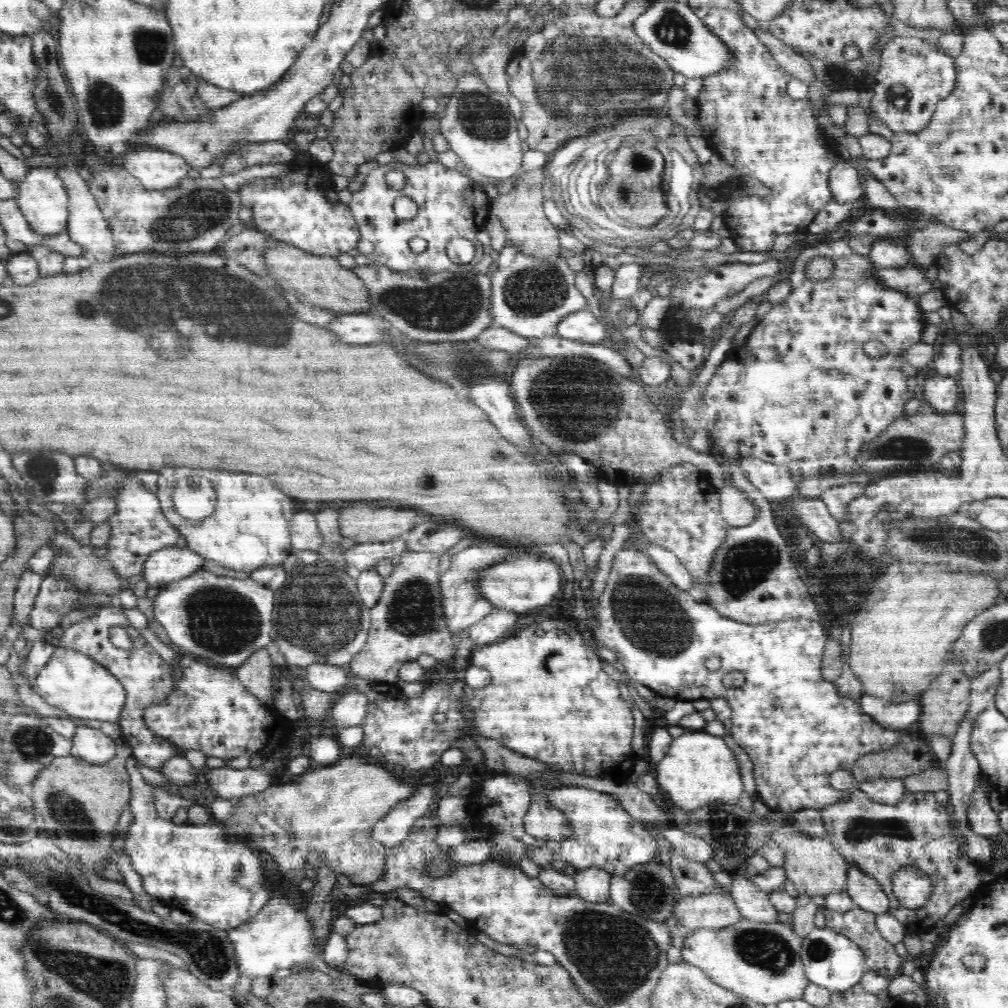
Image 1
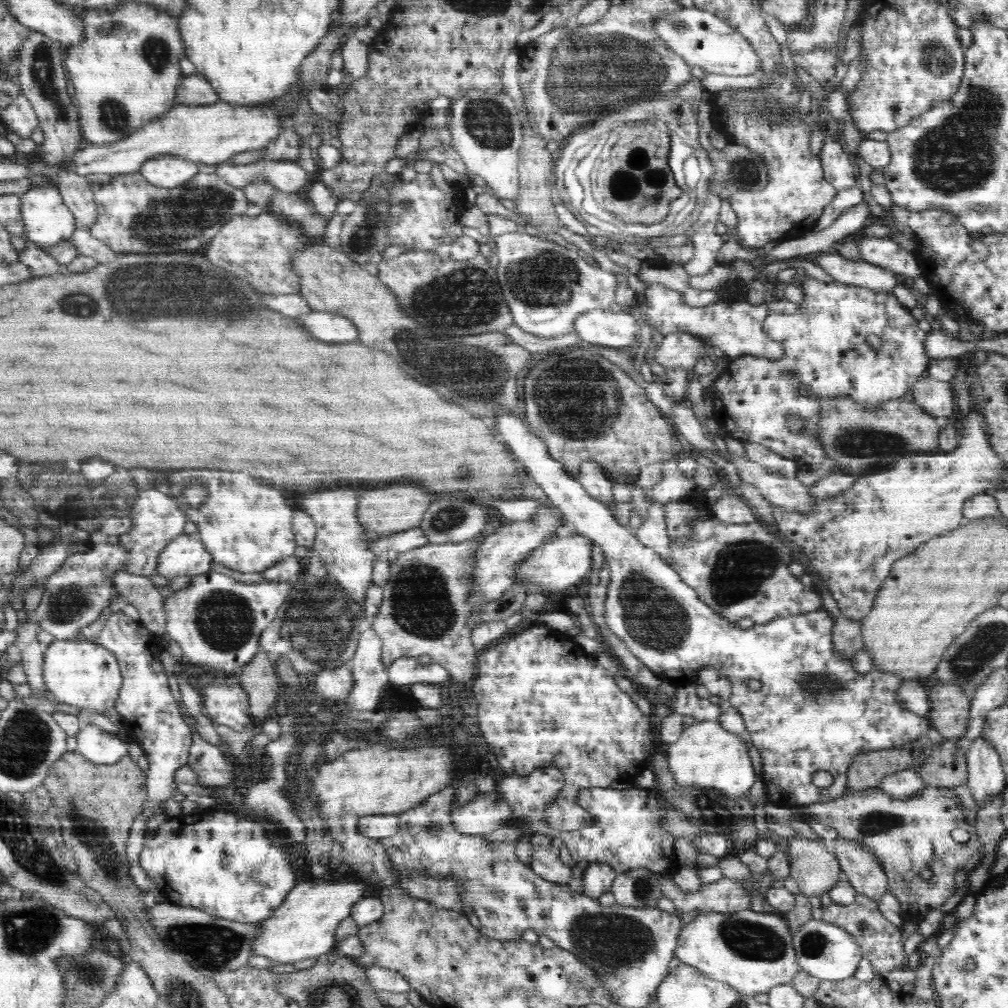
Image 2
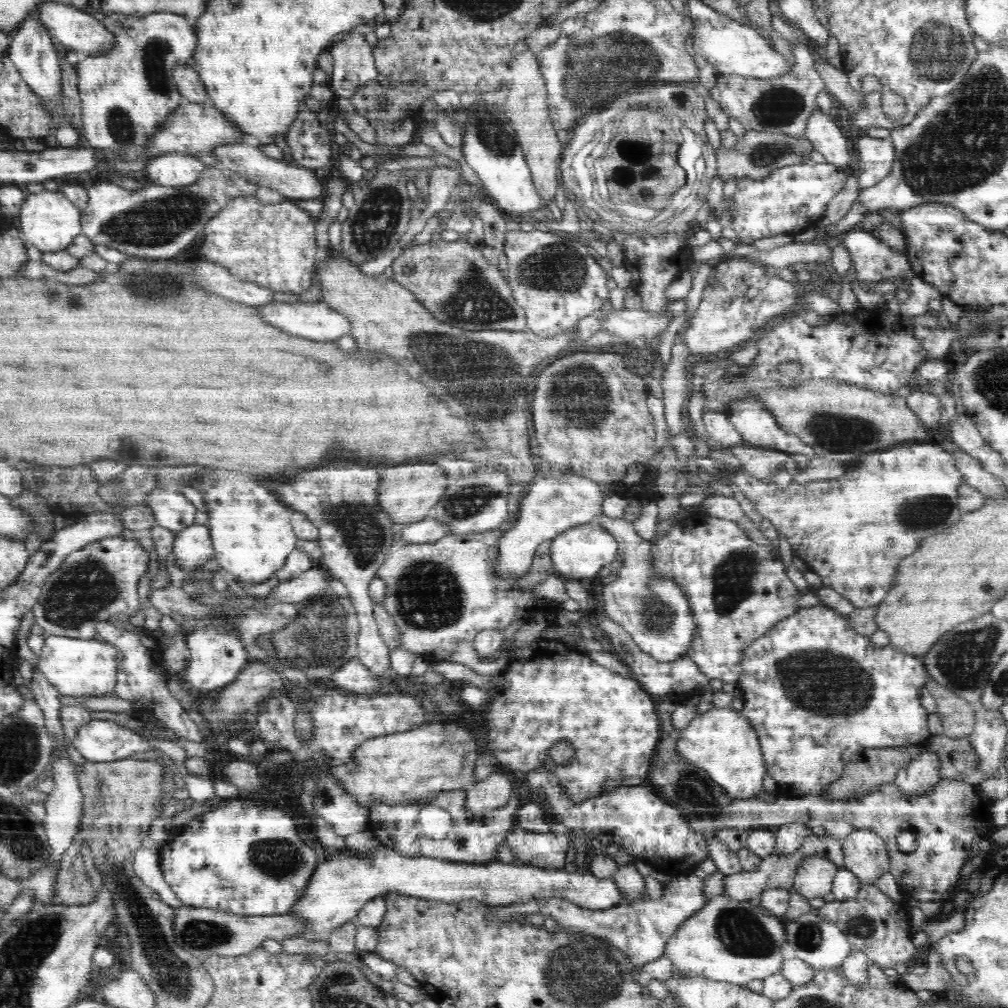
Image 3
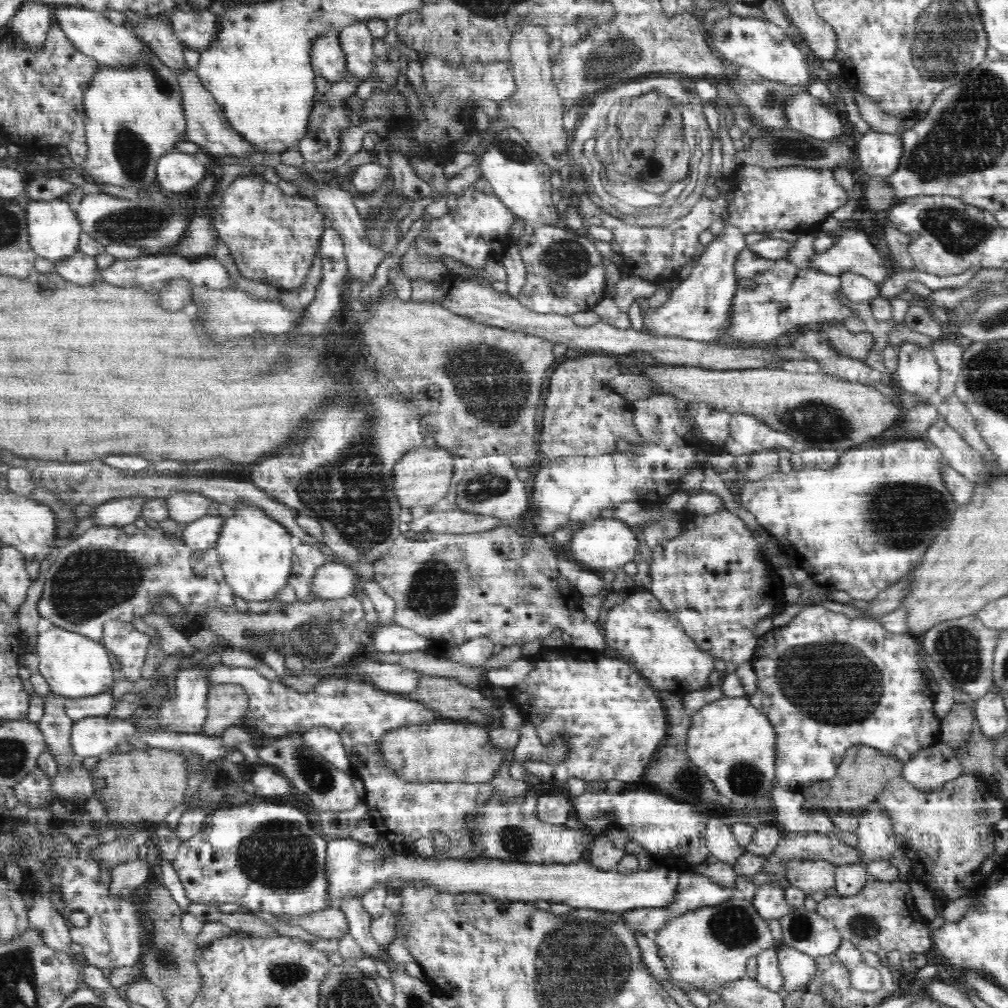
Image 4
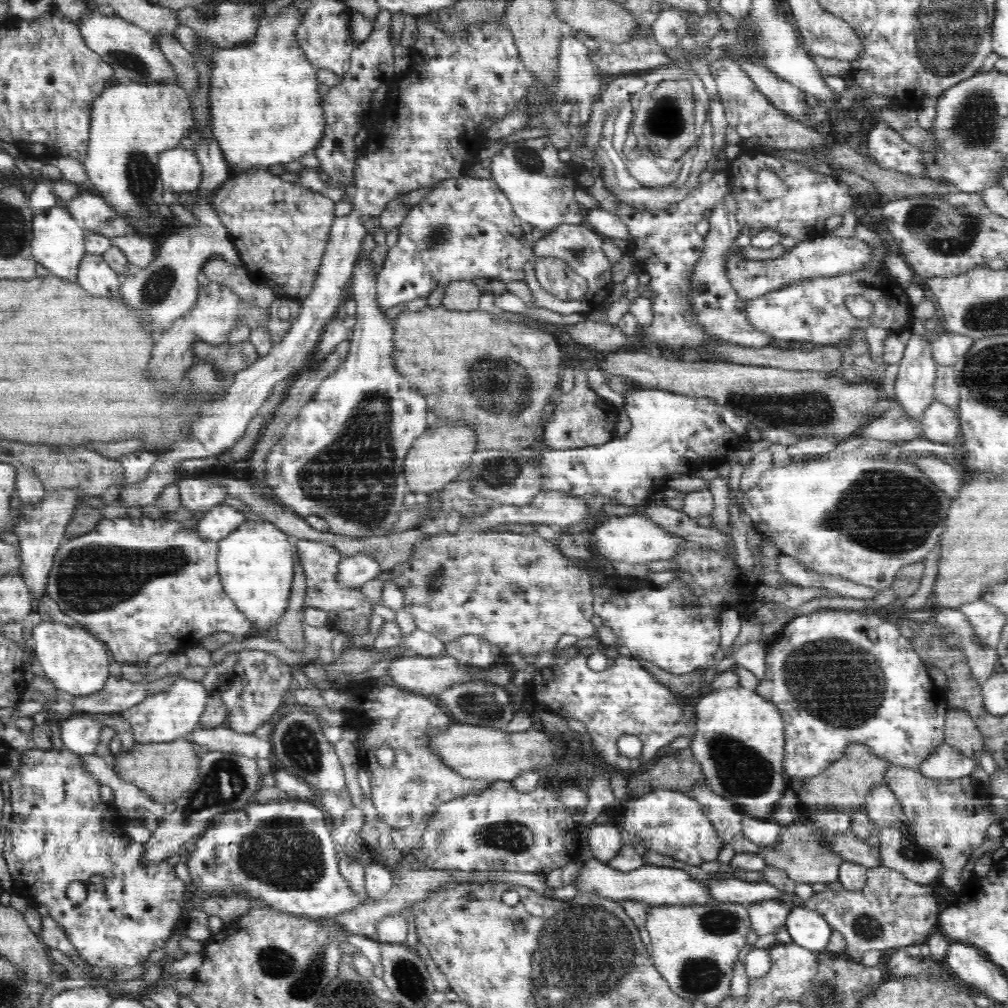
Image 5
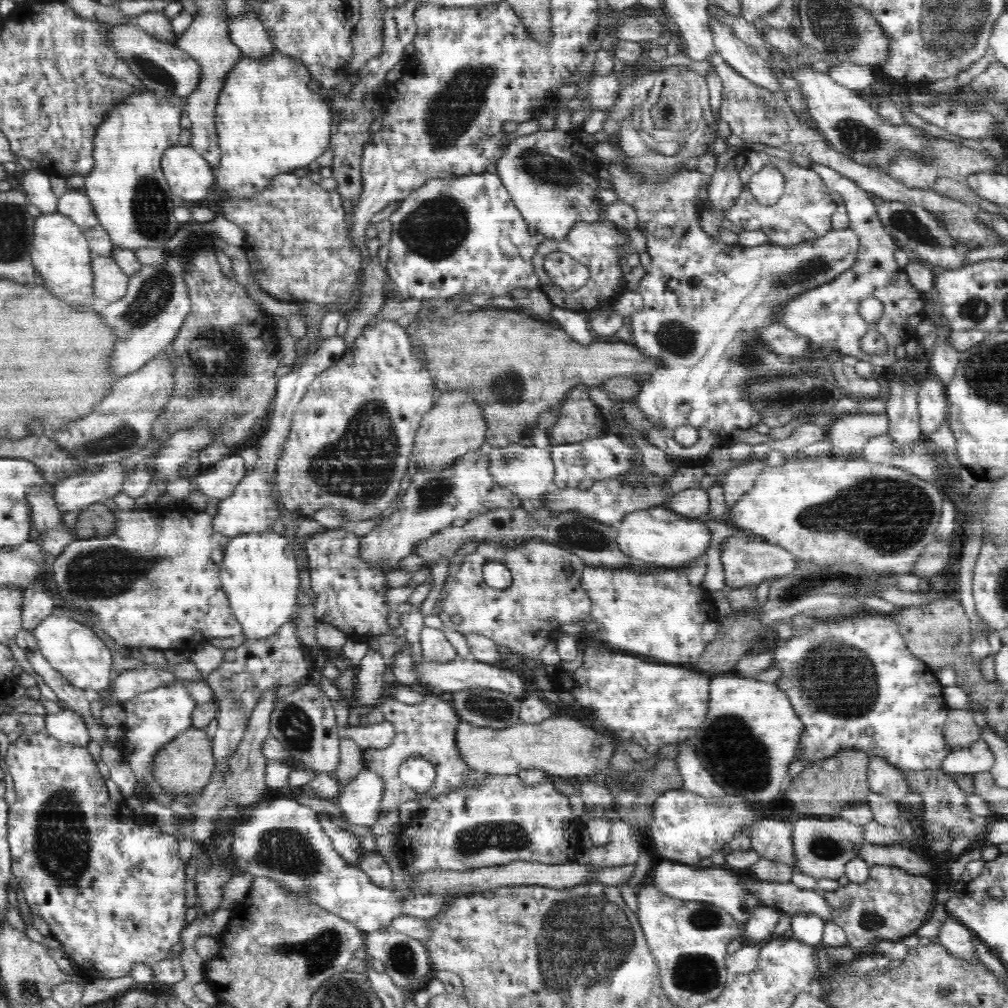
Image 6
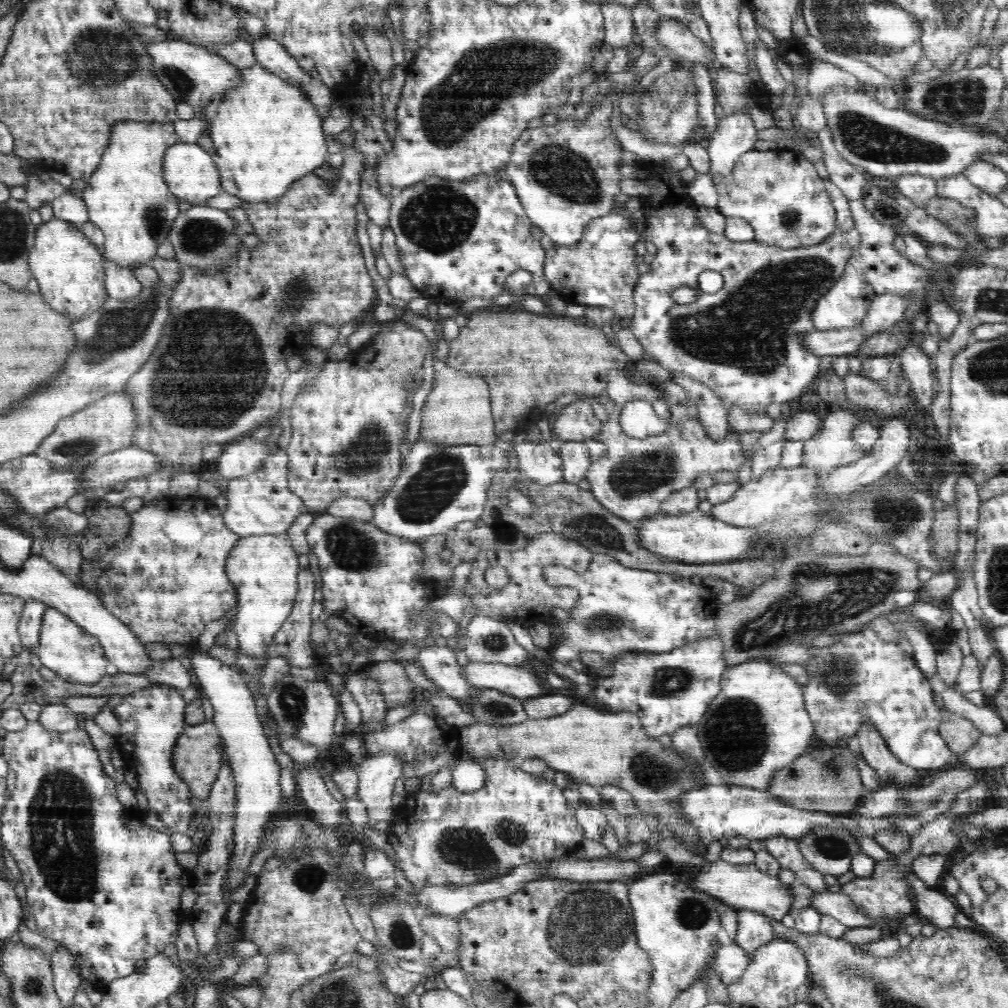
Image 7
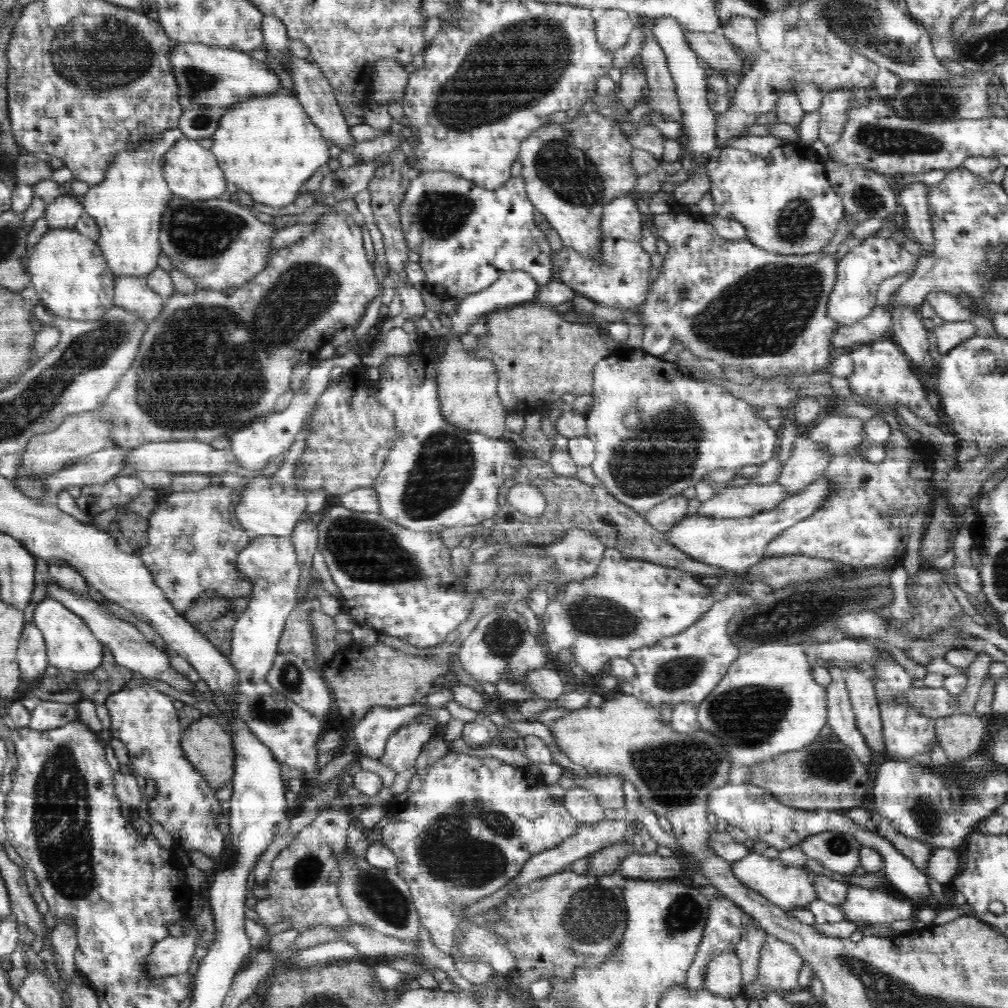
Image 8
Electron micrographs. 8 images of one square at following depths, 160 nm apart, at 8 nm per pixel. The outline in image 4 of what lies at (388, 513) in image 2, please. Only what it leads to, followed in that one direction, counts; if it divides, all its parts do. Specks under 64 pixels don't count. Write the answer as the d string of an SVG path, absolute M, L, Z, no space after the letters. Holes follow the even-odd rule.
M437 443L434 447L421 445L418 448L412 448L402 456L394 466L393 484L394 494L401 508L408 508L418 514L442 500L448 494L450 486L454 485L452 474L456 470L452 466L452 460L455 456L456 454L452 454Z

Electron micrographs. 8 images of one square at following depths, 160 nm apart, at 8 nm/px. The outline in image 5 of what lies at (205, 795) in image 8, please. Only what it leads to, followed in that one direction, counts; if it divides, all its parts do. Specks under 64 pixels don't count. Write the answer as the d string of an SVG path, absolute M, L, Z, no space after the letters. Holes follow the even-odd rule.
M180 678L172 682L168 689L148 695L140 704L120 712L124 721L130 722L138 744L166 743L186 737L200 727L200 718L206 708L209 694L201 682Z

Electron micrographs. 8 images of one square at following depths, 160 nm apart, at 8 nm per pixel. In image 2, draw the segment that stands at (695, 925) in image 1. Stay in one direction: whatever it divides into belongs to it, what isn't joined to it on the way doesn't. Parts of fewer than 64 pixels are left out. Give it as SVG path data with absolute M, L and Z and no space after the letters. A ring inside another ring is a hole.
M658 875L663 896L674 902L677 912L738 912L749 908L752 897L746 885L737 880L721 878L713 883L704 883L700 891L686 893L663 875Z

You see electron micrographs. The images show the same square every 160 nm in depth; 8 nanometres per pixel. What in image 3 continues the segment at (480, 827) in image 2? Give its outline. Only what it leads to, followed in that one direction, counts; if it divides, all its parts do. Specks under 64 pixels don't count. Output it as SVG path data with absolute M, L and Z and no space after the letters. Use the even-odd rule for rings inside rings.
M493 771L482 782L473 784L472 787L467 789L464 803L467 815L484 815L484 812L492 812L496 808L502 808L512 796L513 782L508 774Z

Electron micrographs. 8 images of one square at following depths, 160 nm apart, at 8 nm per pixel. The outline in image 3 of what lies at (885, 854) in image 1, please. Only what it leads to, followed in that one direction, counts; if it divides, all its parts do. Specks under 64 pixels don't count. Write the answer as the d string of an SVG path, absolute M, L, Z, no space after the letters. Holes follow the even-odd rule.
M940 779L940 782L931 788L930 792L924 795L906 795L893 782L884 783L870 794L863 796L860 800L836 800L822 797L821 795L808 795L800 798L776 797L775 801L764 801L753 797L750 799L735 799L732 804L722 808L722 812L714 818L699 818L692 816L687 818L689 827L696 834L714 833L717 829L754 829L764 826L781 826L782 824L792 824L792 822L812 822L823 823L825 821L844 821L851 824L855 829L864 828L875 832L882 837L886 850L890 857L889 873L897 880L900 890L910 894L918 902L934 902L941 900L945 894L949 893L956 886L960 870L964 864L970 860L970 848L972 840L976 836L989 838L998 827L993 822L992 815L993 800L986 797L980 785L970 784L964 780ZM902 832L912 832L915 836L915 849L911 853L903 853L898 849L896 836Z

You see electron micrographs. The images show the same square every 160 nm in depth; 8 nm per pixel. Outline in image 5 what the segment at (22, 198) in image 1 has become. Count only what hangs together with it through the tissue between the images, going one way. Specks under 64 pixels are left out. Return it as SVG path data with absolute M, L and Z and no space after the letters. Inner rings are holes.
M58 204L50 210L33 213L33 239L31 253L36 263L43 265L51 275L58 276L68 282L77 283L76 274L80 268L85 251L85 229L78 226L78 221L70 214L67 208Z

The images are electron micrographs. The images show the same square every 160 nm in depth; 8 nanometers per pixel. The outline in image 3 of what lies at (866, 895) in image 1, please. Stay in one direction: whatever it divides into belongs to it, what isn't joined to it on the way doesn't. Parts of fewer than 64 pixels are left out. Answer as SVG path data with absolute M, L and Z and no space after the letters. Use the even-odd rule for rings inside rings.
M866 828L855 829L843 843L842 867L859 878L861 884L875 884L876 880L890 870L890 857L884 840Z

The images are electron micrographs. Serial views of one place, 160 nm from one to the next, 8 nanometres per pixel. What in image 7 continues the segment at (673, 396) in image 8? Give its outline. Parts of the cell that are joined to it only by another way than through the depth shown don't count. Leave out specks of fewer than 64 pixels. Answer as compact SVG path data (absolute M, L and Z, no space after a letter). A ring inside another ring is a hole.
M614 368L608 372L608 384L606 386L606 394L609 395L610 401L613 400L614 404L608 404L608 418L607 421L602 422L602 432L594 439L602 441L606 447L606 454L589 465L587 472L587 479L590 482L590 491L594 498L603 506L607 508L612 514L619 516L626 522L633 523L650 515L660 513L660 504L679 490L692 487L693 480L700 474L713 474L718 470L737 471L744 460L746 460L746 452L748 449L752 452L752 446L742 448L738 442L738 433L728 428L726 436L720 440L712 440L707 432L704 430L700 420L686 419L680 420L676 426L670 426L664 434L654 434L648 438L634 438L624 433L624 429L620 424L620 416L624 404L632 402L632 400L645 400L648 404L652 405L656 416L662 420L669 420L672 418L670 409L663 400L663 392L659 386L661 384L647 384L647 382L637 382L633 380L628 373L629 368Z

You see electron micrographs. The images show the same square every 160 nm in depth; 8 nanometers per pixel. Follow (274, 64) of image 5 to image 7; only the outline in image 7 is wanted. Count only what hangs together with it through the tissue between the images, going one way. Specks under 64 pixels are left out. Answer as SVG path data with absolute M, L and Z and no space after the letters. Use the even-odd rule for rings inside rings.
M258 63L241 69L239 76L241 76L239 85L227 90L223 94L220 102L216 105L214 115L209 121L209 134L215 147L215 154L213 155L214 163L220 174L222 191L232 196L240 197L240 199L245 202L272 202L272 200L278 200L280 196L283 196L294 180L298 180L310 172L320 172L320 166L327 160L330 154L328 153L328 146L326 145L327 137L324 136L323 132L324 118L322 118L322 115L320 115L320 112L316 109L316 105L310 101L310 97L306 95L306 91L304 91L302 87L288 83L288 81L276 76L273 72L266 70L266 68L260 66Z

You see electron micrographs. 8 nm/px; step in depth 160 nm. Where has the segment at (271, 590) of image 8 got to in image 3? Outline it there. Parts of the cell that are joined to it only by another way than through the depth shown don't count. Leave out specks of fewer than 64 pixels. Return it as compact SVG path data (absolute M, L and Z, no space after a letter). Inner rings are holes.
M206 469L199 474L196 490L203 493L207 502L208 526L213 544L213 554L221 568L232 574L234 580L248 582L256 586L267 581L285 563L286 558L296 548L297 536L290 525L292 509L280 502L268 488L252 480L248 474L240 474L224 469Z

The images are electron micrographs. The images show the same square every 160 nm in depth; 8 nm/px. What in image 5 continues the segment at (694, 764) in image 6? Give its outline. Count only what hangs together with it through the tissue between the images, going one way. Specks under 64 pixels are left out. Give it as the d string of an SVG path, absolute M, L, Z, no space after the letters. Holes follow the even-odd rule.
M696 784L690 794L701 804L706 818L712 823L723 844L730 844L736 834L740 834L742 812L731 800L714 794L705 784Z

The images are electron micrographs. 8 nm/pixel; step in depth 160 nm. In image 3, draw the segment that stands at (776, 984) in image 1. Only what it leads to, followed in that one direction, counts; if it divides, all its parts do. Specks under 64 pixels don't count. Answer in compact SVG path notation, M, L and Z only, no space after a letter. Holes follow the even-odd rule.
M715 896L697 910L666 942L666 956L672 961L676 975L684 977L700 977L718 982L747 986L751 980L764 980L766 976L778 974L785 962L782 946L786 942L784 920L771 915L759 906L753 906L749 901Z

